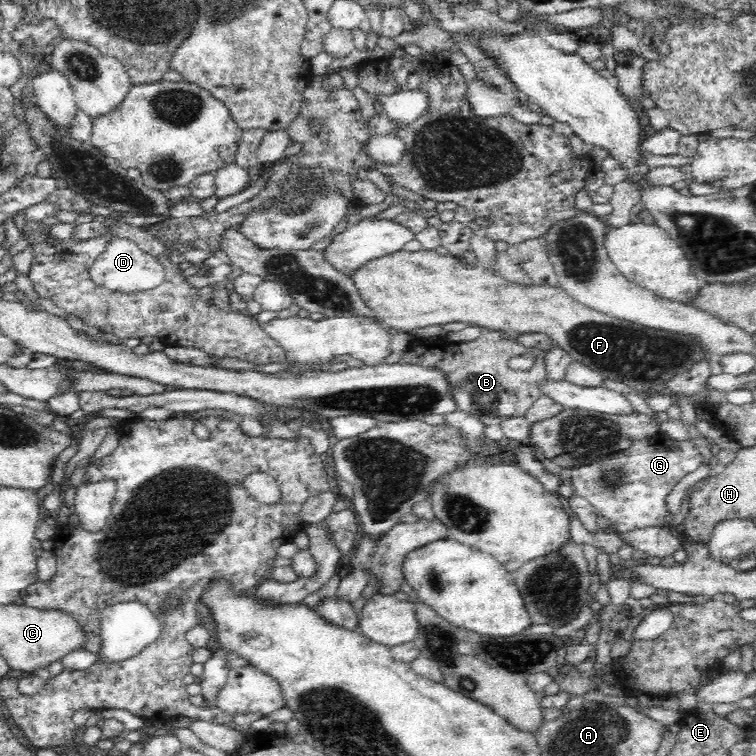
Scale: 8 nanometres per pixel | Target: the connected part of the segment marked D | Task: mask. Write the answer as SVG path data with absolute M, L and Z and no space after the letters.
M116 238L106 246L89 269L90 279L112 292L138 293L156 288L164 280L164 271L152 256L146 254L133 241Z

